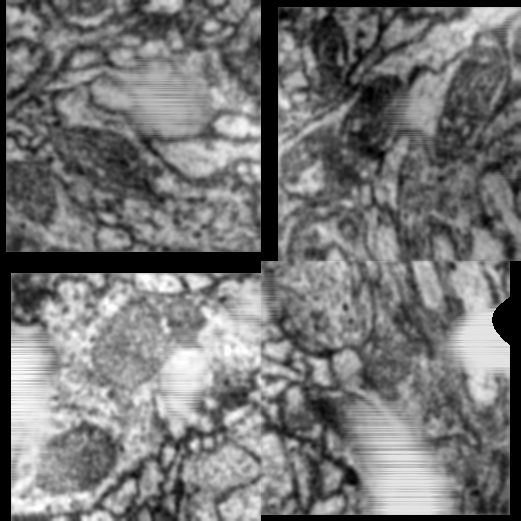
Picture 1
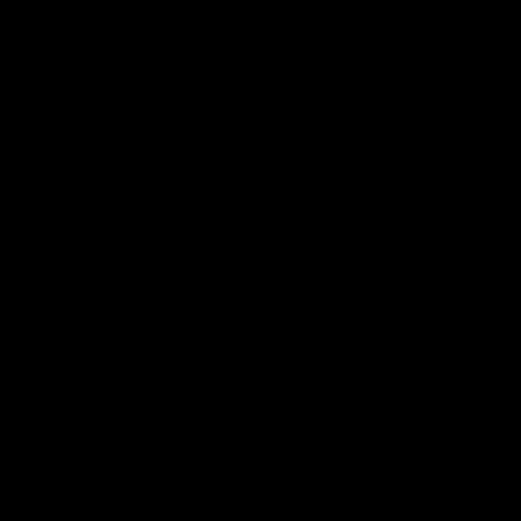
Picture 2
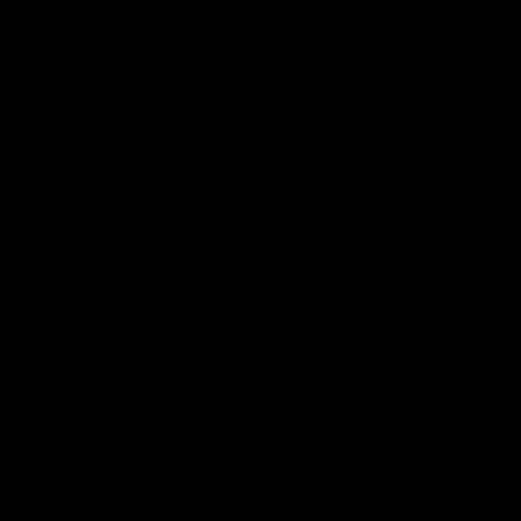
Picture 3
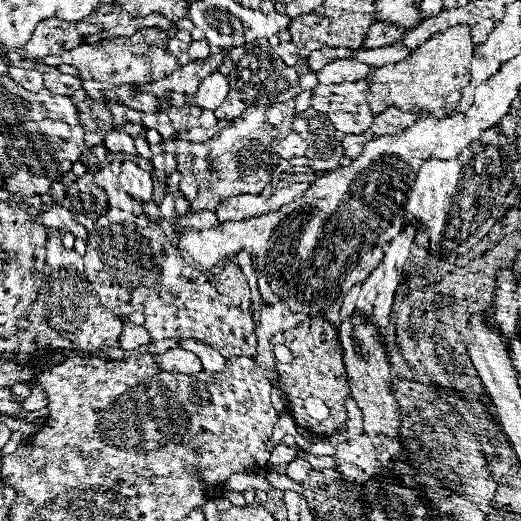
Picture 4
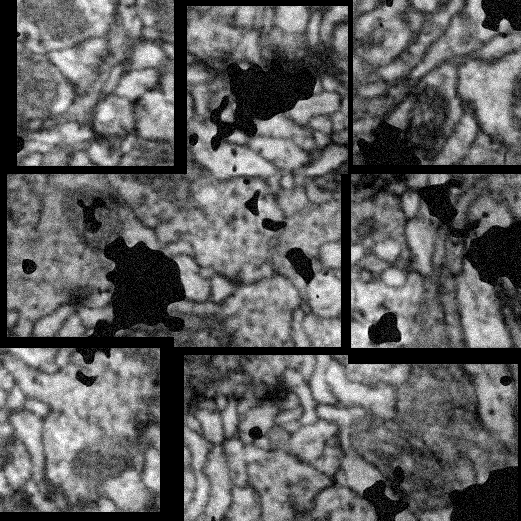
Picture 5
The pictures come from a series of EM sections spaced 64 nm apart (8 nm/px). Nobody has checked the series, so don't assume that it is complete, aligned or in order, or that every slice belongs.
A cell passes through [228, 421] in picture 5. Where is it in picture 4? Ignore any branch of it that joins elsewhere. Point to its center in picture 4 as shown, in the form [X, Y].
[196, 520]

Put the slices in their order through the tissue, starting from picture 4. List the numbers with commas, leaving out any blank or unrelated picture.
4, 1, 5

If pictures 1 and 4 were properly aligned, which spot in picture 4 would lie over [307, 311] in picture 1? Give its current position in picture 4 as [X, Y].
[306, 403]

